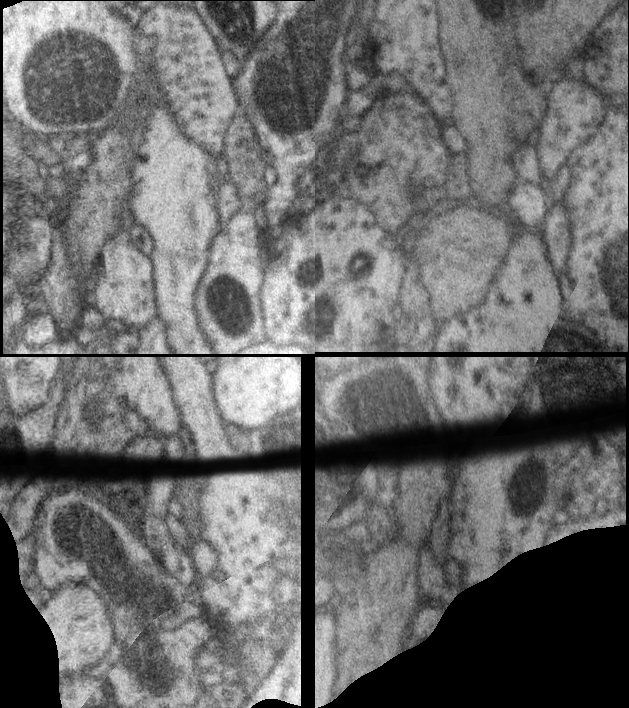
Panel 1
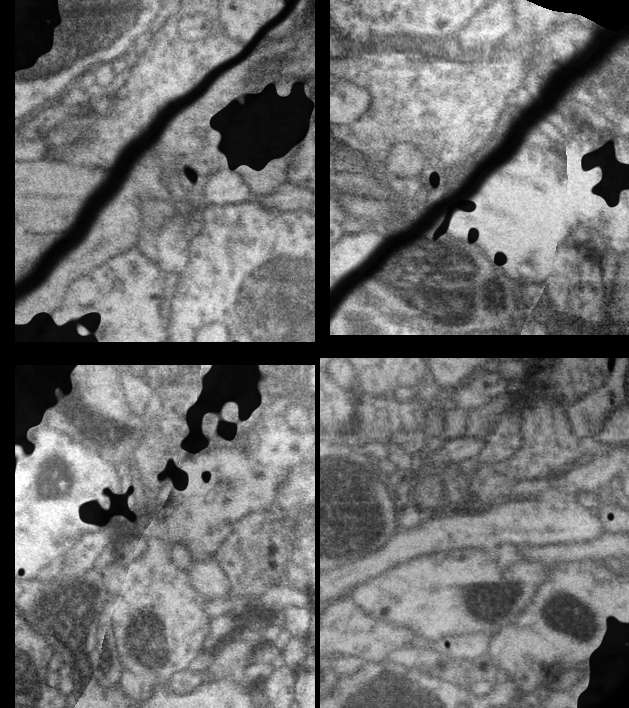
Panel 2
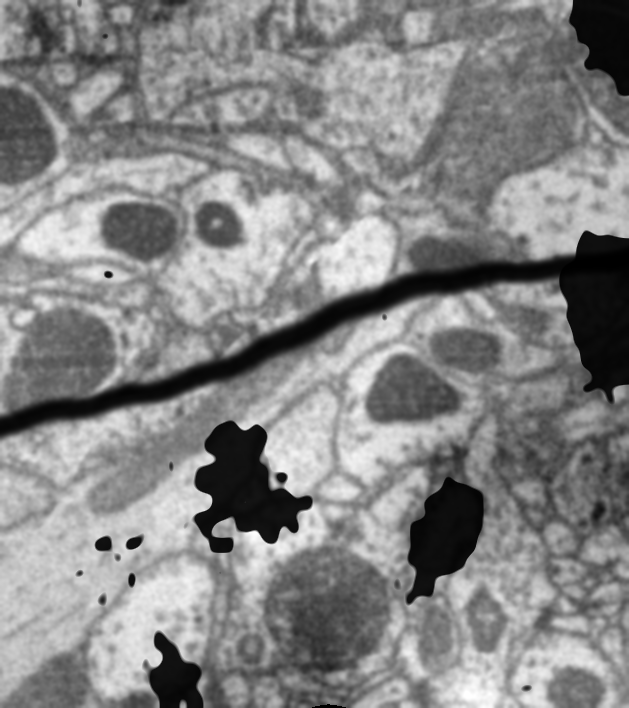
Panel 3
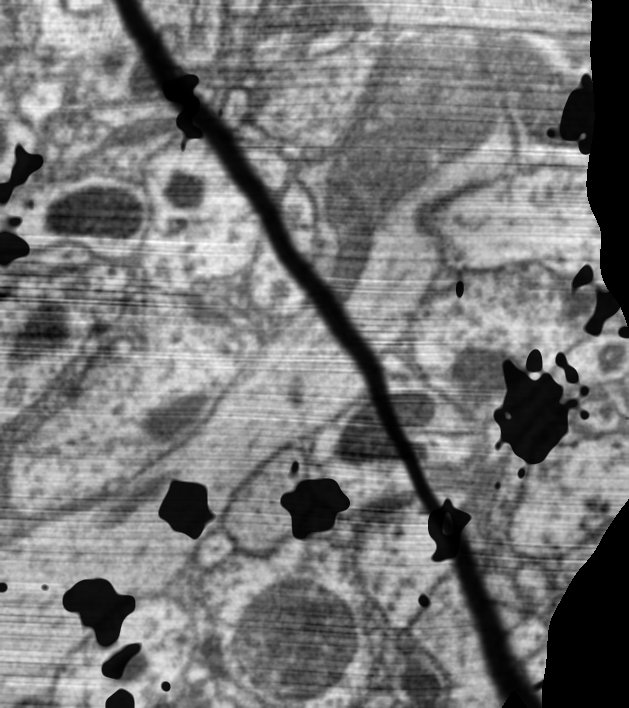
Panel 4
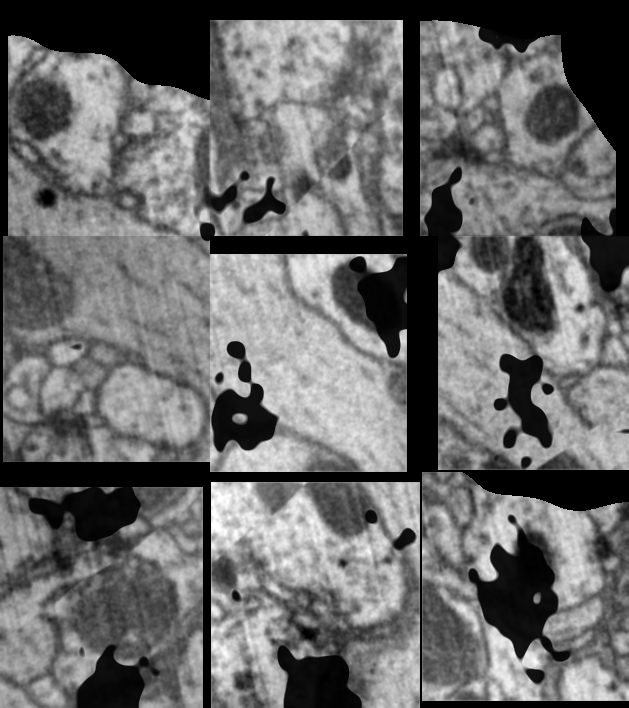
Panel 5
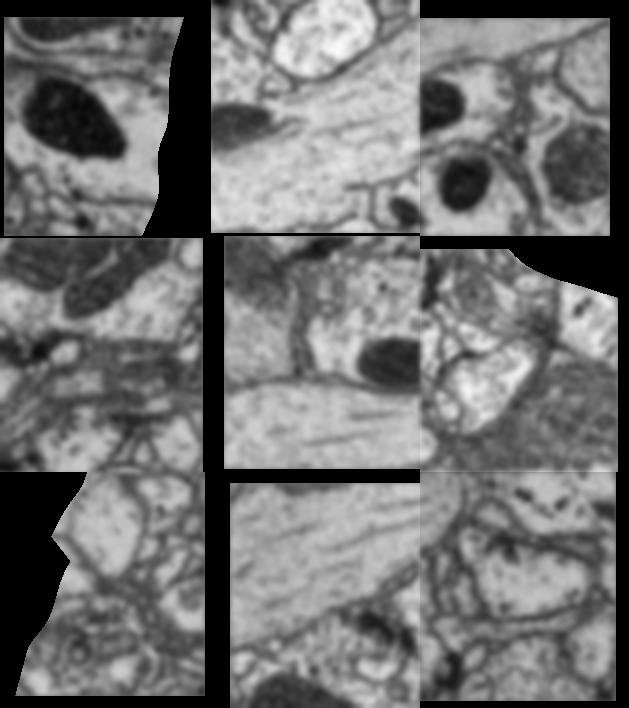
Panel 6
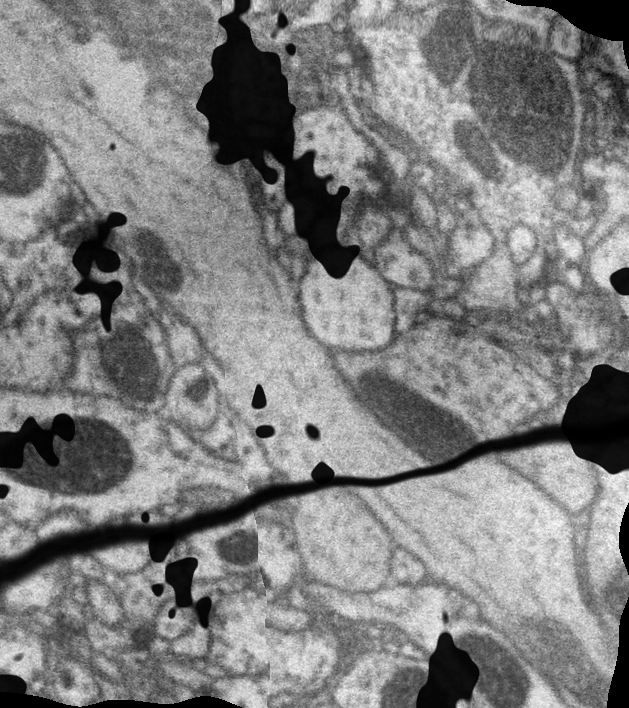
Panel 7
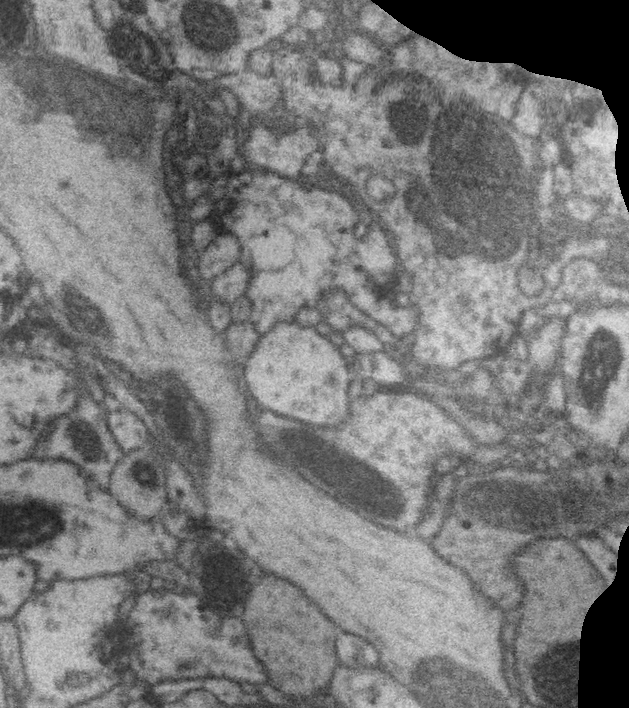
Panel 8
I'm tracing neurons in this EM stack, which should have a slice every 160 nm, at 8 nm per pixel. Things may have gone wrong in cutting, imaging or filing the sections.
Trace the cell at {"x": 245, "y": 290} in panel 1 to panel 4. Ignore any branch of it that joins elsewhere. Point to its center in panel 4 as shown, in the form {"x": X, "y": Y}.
{"x": 214, "y": 193}

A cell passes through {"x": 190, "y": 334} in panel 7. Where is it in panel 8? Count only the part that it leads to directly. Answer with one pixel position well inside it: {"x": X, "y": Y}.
{"x": 125, "y": 428}

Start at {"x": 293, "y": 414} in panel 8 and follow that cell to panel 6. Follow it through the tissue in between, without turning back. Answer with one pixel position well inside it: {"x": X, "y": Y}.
{"x": 319, "y": 37}

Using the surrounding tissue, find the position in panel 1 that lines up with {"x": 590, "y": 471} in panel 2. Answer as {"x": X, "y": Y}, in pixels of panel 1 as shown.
{"x": 88, "y": 340}

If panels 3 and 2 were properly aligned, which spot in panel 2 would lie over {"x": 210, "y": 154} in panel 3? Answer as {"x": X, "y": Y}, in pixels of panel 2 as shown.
{"x": 541, "y": 538}

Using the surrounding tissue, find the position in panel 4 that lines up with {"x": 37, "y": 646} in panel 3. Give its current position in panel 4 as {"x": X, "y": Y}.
{"x": 1, "y": 696}

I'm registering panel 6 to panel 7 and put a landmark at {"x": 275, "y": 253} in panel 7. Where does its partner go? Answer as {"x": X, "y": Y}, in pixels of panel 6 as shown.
{"x": 402, "y": 33}

